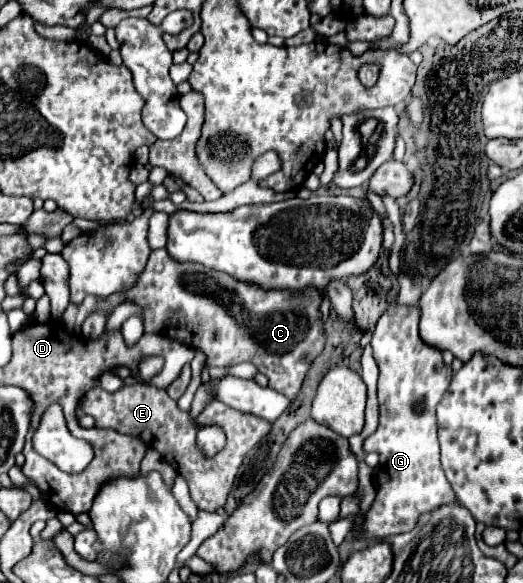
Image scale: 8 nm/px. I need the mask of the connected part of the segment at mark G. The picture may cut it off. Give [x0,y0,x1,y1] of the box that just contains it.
[362,303,456,539]

